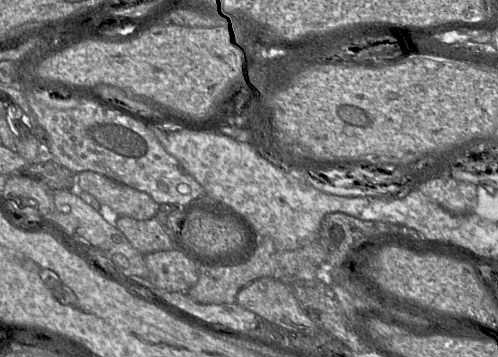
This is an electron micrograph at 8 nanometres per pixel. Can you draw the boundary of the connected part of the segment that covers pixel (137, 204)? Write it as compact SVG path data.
M92 171L74 173L74 190L92 195L101 205L111 208L119 216L147 220L156 216L159 208L150 195Z

